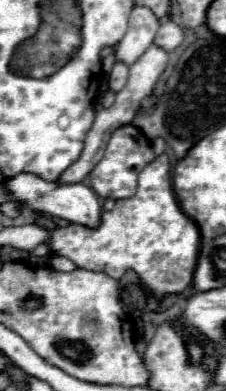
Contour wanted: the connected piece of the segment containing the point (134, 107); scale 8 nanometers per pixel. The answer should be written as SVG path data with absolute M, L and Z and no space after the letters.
M154 45L148 47L148 49L138 57L138 61L134 61L134 63L130 65L130 75L128 75L128 81L126 81L124 89L120 89L120 93L116 93L116 101L114 101L112 107L108 107L108 109L96 113L94 125L92 125L92 129L90 129L88 135L86 135L84 151L82 151L80 159L78 159L74 165L70 165L70 167L60 175L60 179L58 179L60 183L80 183L80 181L94 169L94 165L96 165L96 163L102 159L102 155L104 155L104 149L106 149L106 145L108 145L110 135L112 135L116 129L120 129L120 127L132 123L132 119L136 117L136 111L138 111L140 101L142 101L144 97L148 97L148 95L154 91L154 87L156 87L156 83L158 83L162 71L166 69L166 65L168 65L168 53L166 53L164 49L154 47Z

